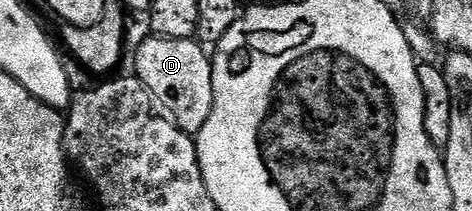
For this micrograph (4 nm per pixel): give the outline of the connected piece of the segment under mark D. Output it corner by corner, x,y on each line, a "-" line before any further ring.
149,38
138,47
136,78
151,91
179,127
191,133
201,131
214,104
214,65
207,48
194,39

